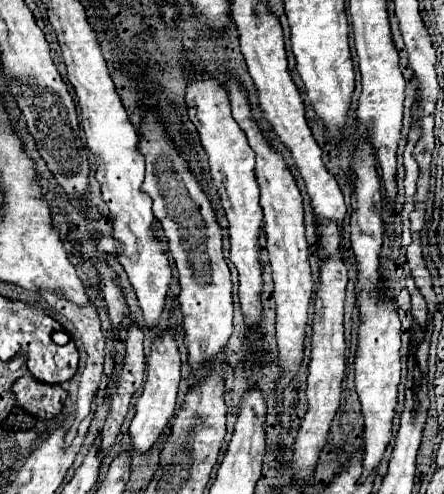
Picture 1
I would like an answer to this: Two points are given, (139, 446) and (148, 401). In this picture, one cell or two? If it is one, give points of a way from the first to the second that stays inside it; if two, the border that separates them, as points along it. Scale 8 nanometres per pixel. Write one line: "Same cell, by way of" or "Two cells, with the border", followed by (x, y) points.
Same cell, by way of (144, 432)

